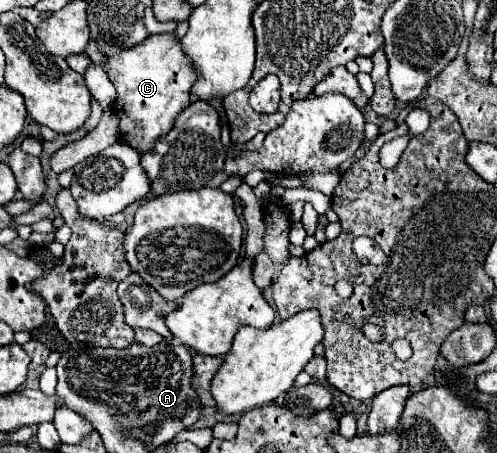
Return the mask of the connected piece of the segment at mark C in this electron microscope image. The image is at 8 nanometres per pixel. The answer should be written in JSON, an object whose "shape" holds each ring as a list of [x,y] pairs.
{"shape":[[[175,33],[149,35],[139,45],[107,59],[107,75],[117,89],[115,115],[119,119],[121,137],[139,153],[149,151],[157,137],[169,133],[177,115],[189,107],[189,91],[197,81],[197,71]]]}

